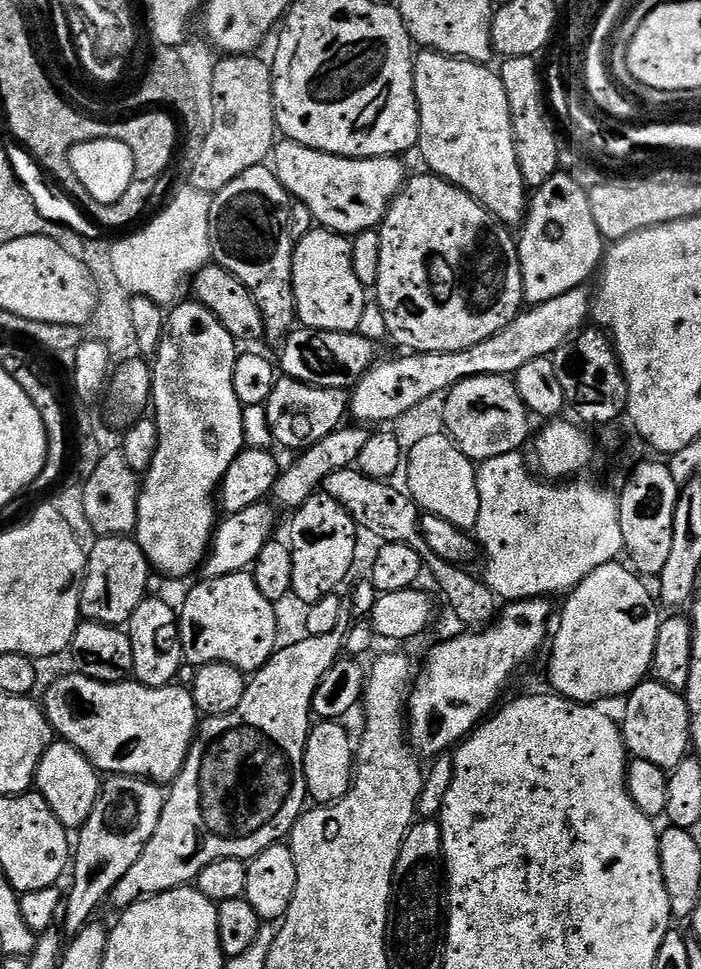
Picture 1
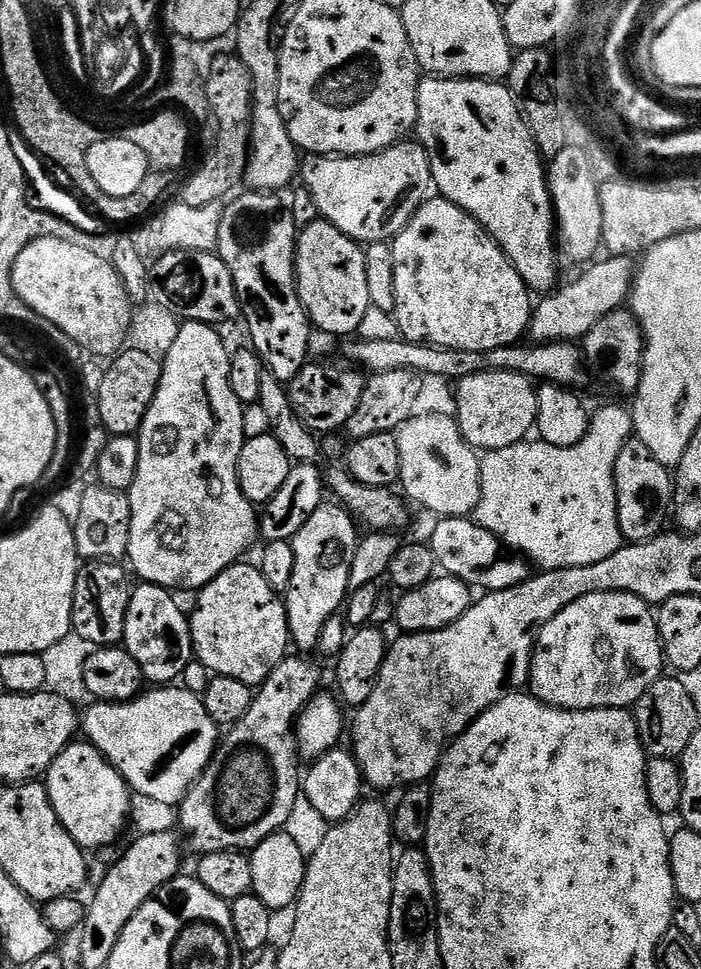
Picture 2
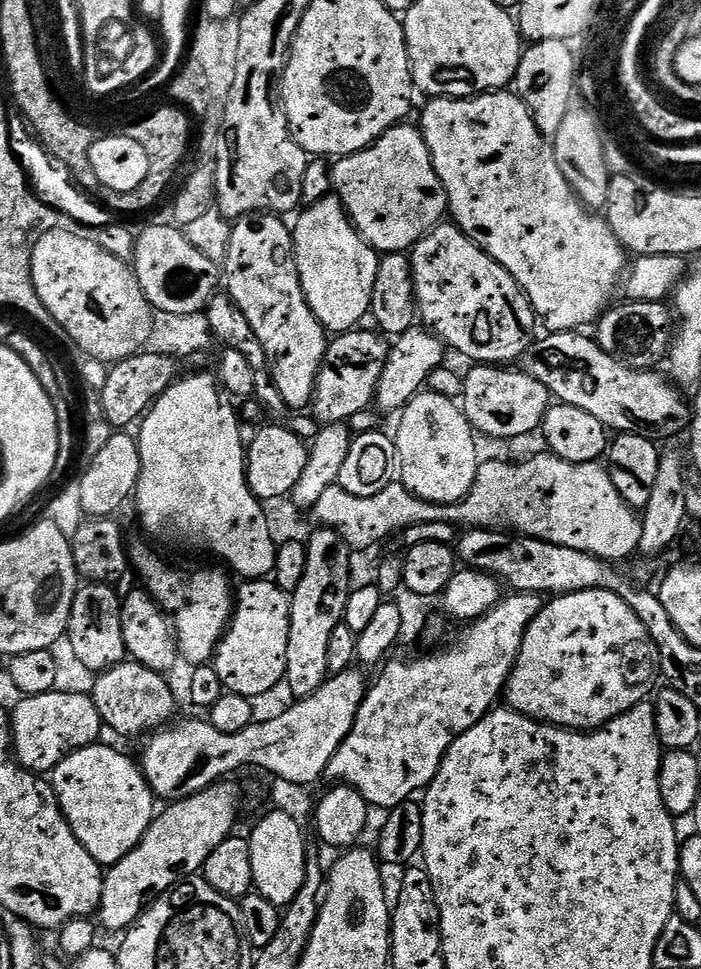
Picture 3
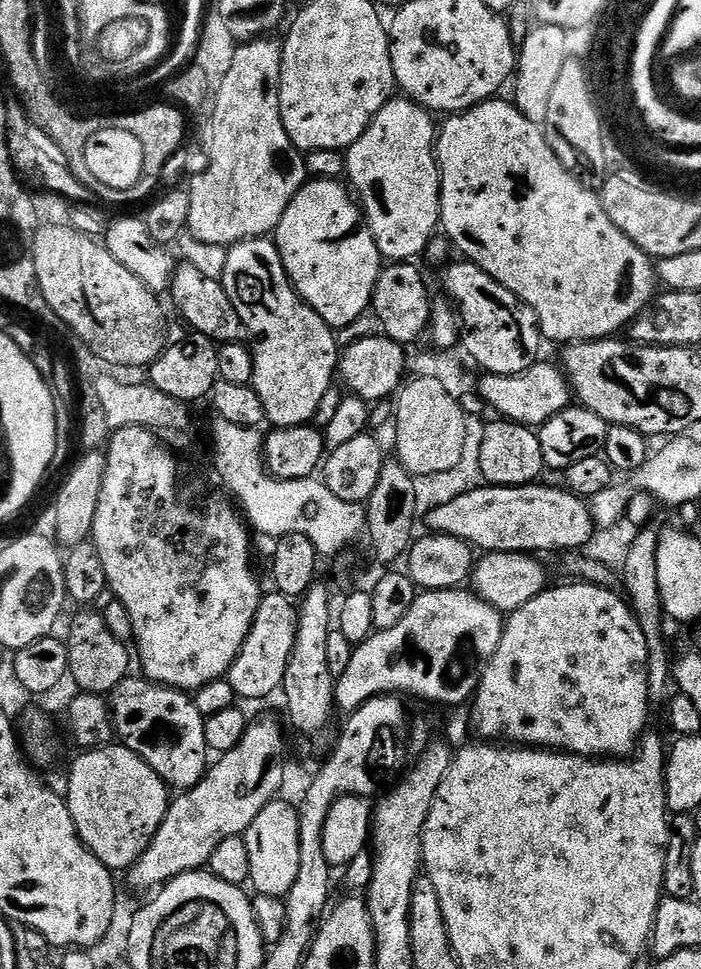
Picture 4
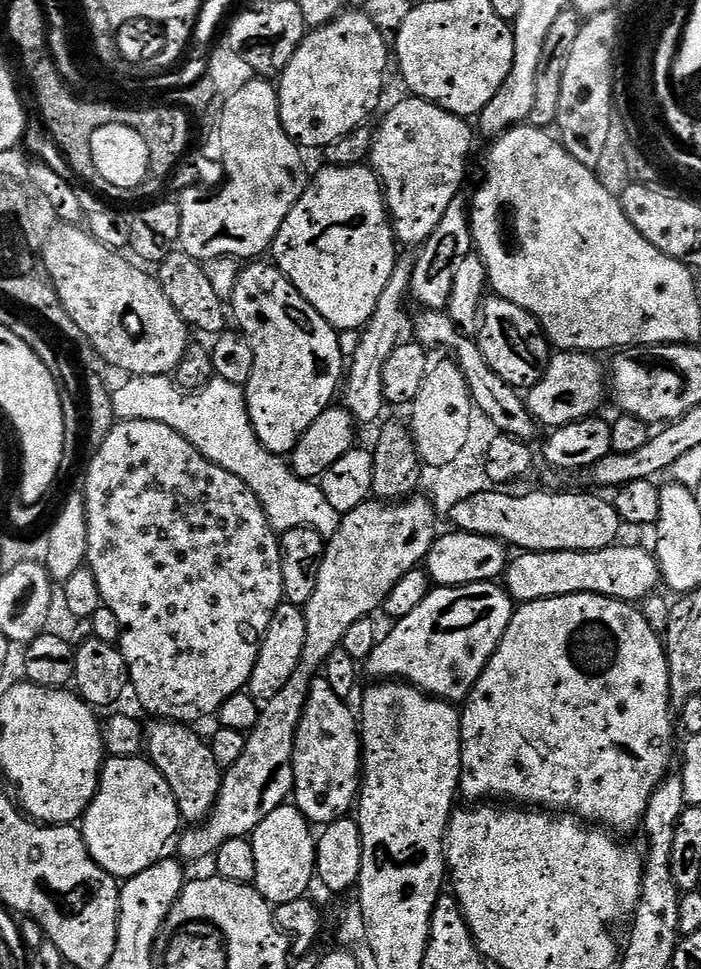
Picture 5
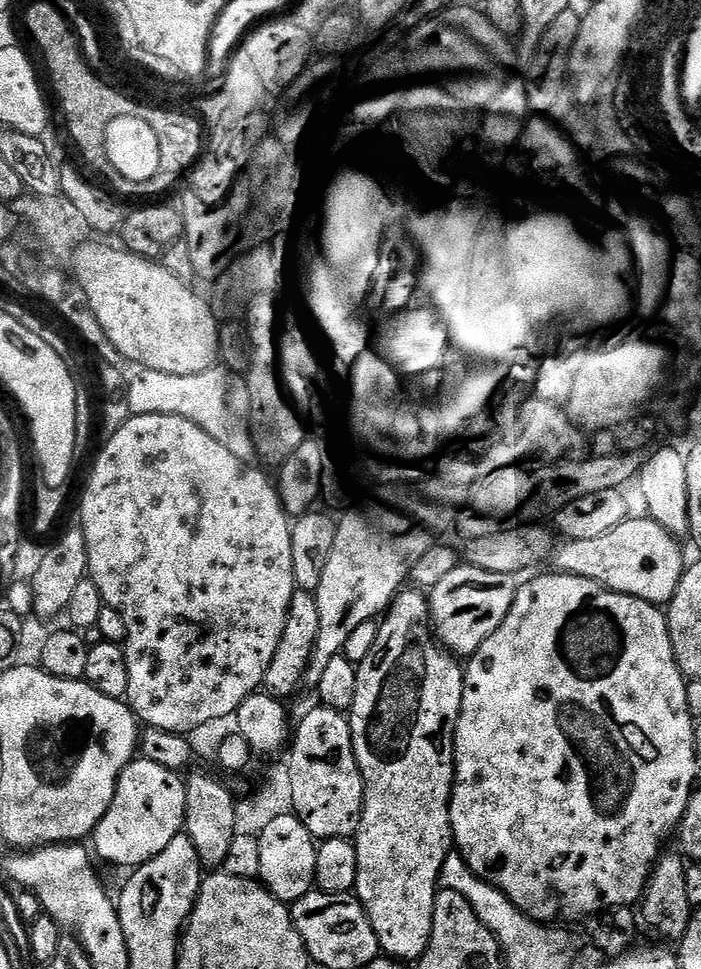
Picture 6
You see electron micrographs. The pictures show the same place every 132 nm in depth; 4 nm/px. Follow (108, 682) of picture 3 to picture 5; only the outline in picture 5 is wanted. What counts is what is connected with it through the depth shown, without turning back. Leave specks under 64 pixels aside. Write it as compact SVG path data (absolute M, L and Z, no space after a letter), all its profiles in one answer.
M153 719L151 723L146 728L147 759L160 771L162 778L170 782L170 790L178 802L181 821L195 826L212 815L220 793L222 770L218 762L214 762L212 745L195 732L195 727L180 724L177 720Z

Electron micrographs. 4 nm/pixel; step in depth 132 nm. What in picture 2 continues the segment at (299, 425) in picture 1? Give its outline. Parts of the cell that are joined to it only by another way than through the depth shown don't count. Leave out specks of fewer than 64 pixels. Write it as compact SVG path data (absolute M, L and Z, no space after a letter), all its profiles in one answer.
M309 362L304 365L299 376L294 377L287 385L294 414L312 433L336 432L339 428L341 431L350 422L354 410L358 410L358 402L362 402L365 377L355 367L344 367L348 368L339 368L336 364Z

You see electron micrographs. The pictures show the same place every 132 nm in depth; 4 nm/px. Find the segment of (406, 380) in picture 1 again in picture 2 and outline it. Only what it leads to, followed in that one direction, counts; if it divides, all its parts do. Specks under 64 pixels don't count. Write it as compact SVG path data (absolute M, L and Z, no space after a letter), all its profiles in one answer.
M608 254L605 257L605 260L589 263L577 280L570 281L565 288L560 286L549 291L541 299L545 300L533 307L530 336L536 344L583 341L589 330L606 318L606 314L617 312L629 303L634 279L633 261L626 256Z

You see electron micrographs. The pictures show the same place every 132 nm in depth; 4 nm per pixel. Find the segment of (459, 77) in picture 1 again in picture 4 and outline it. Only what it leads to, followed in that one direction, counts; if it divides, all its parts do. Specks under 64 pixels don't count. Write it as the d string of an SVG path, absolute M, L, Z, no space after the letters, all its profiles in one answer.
M501 98L485 100L483 104L477 104L466 112L457 112L449 115L445 124L438 128L436 141L436 157L440 165L440 222L442 232L450 241L451 247L461 252L465 261L476 264L490 278L494 278L506 290L510 290L524 304L527 304L540 322L540 334L545 341L557 340L560 346L567 346L573 342L586 340L607 340L623 333L628 325L652 303L658 292L658 272L653 261L614 222L610 220L610 214L602 206L599 195L593 189L588 188L575 174L568 172L566 166L556 157L556 149L550 143L545 129L541 125L530 122L516 107L515 103L508 104Z

